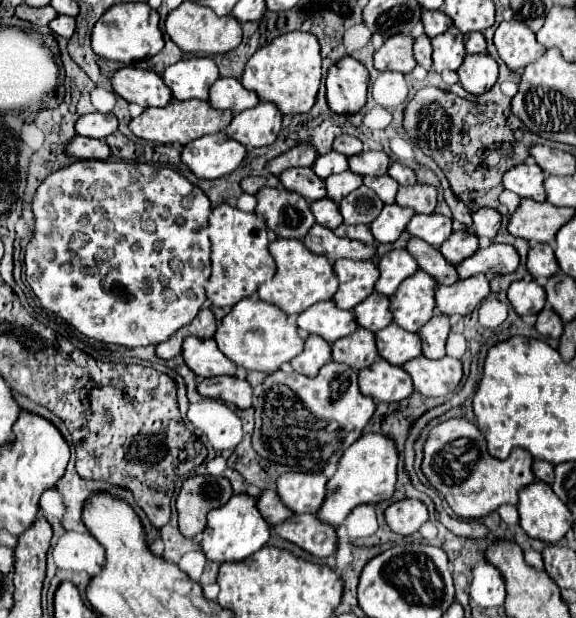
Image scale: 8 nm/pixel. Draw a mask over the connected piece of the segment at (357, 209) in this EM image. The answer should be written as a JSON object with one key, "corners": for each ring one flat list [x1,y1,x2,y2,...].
{"corners":[[366,185,358,187,346,199,340,201,340,213,346,225,356,225,356,223,370,225,378,217,382,207,384,203,380,201,380,197,376,197,376,193,372,193,372,189,368,189]]}

